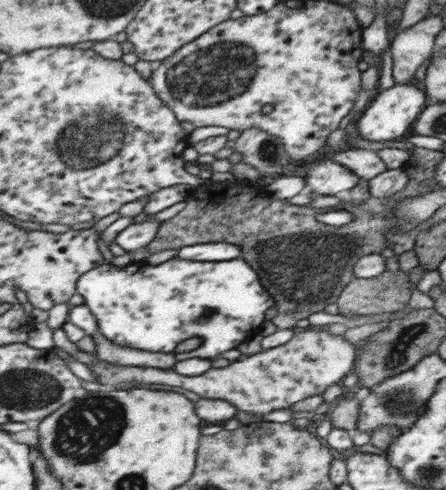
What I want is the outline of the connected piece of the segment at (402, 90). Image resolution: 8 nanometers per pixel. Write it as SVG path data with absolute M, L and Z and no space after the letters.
M395 83L394 86L383 90L383 92L375 92L370 102L363 109L363 115L357 121L359 135L363 141L369 140L371 143L400 139L422 112L421 109L425 107L425 97L425 92L409 83L403 85Z

